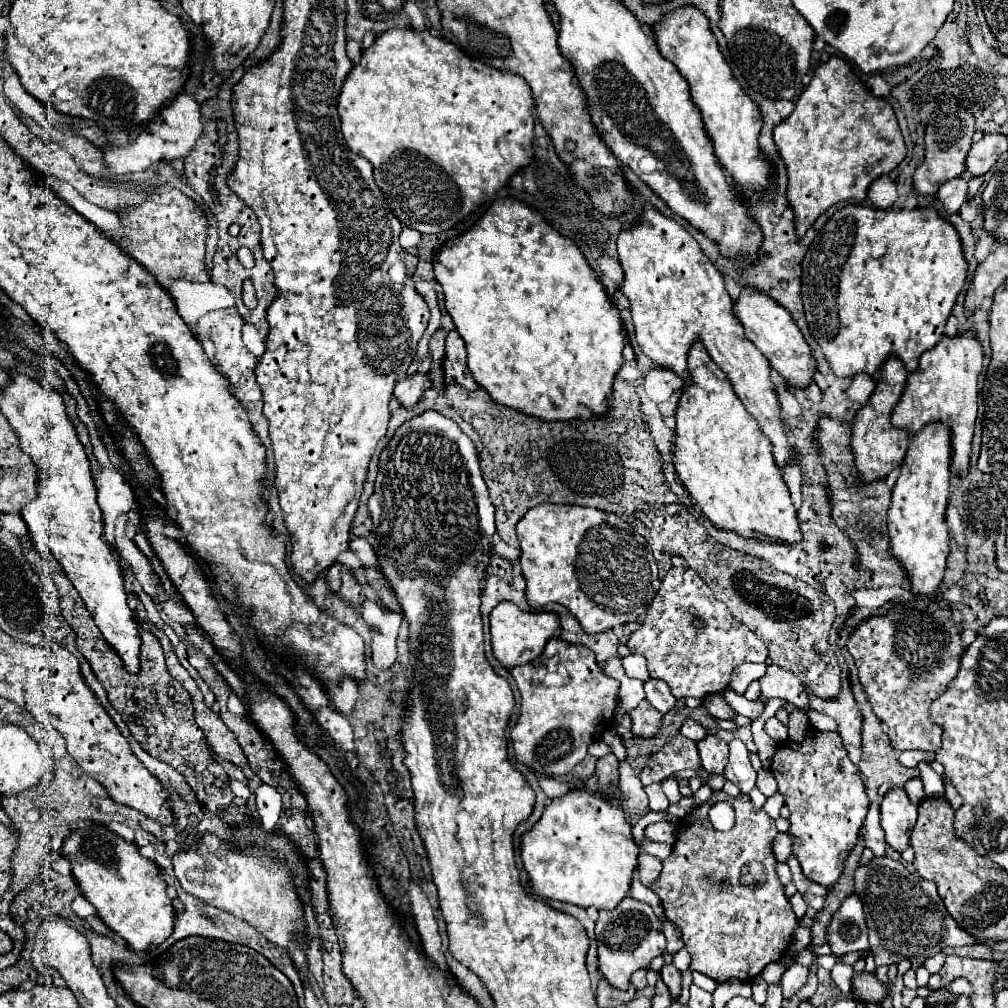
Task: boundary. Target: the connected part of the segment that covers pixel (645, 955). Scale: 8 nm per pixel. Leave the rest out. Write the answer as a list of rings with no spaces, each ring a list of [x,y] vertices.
[[[629,896],[615,910],[599,912],[595,934],[597,934],[597,950],[599,950],[599,970],[603,972],[605,980],[619,990],[627,990],[631,974],[639,968],[647,968],[655,956],[663,954],[667,944],[661,932],[661,922],[653,914],[651,906],[633,900]]]

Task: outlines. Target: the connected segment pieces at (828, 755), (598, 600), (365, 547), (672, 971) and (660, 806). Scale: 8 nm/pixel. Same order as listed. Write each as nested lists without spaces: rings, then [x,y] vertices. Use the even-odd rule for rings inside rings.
[[[813,726],[807,734],[803,742],[781,742],[769,772],[777,780],[777,790],[785,796],[785,806],[791,810],[787,834],[793,838],[793,856],[797,856],[809,880],[831,888],[843,872],[849,850],[853,850],[859,840],[859,828],[867,816],[869,798],[861,772],[849,760],[839,734],[821,732]]]
[[[541,504],[531,508],[517,524],[517,538],[521,542],[521,568],[527,580],[527,602],[539,608],[549,602],[563,604],[583,626],[587,634],[611,630],[617,624],[639,622],[655,598],[657,562],[647,540],[637,534],[623,518],[611,512],[583,506]]]
[[[351,538],[349,540],[349,548],[363,562],[363,566],[375,566],[375,568],[379,568],[377,560],[375,560],[375,550],[371,548],[371,544],[365,538]]]
[[[665,964],[661,970],[661,978],[671,992],[671,998],[677,1000],[681,996],[681,972],[673,964]]]
[[[649,784],[649,786],[645,786],[645,792],[649,796],[649,808],[653,812],[667,812],[669,800],[667,800],[665,792],[661,790],[661,784]]]

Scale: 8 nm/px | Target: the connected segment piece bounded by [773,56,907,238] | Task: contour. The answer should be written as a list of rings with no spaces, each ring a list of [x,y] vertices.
[[[831,56],[825,64],[817,66],[817,70],[813,72],[813,80],[795,102],[795,110],[791,112],[791,116],[775,126],[773,138],[781,158],[787,164],[787,200],[789,206],[795,210],[795,226],[799,238],[803,238],[811,224],[833,204],[843,200],[865,200],[869,184],[897,168],[897,164],[907,154],[891,104],[883,98],[873,96],[855,76],[851,64],[841,56]]]

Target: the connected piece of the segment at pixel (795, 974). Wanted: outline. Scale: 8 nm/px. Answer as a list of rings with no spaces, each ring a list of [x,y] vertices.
[[[791,964],[783,978],[781,978],[781,988],[783,988],[783,998],[791,998],[799,988],[803,988],[807,984],[807,976],[809,976],[809,968],[801,966],[801,964]]]

